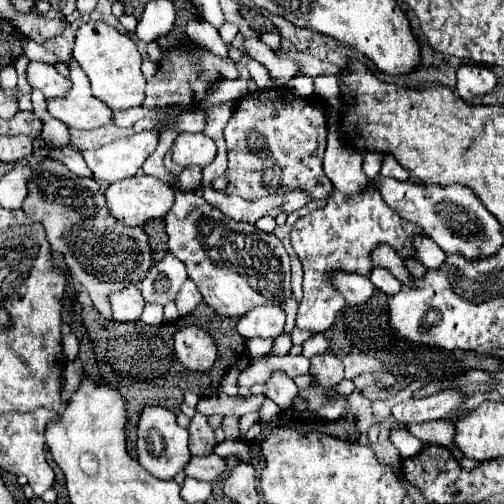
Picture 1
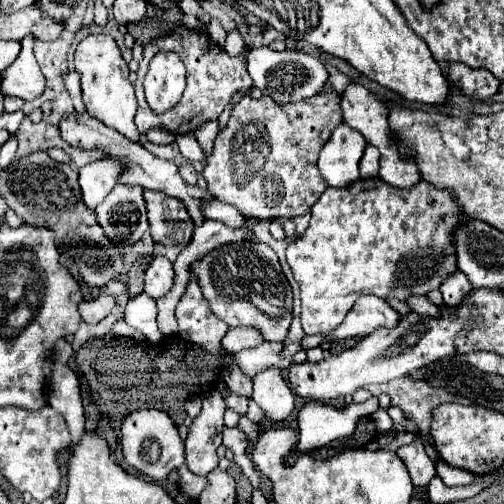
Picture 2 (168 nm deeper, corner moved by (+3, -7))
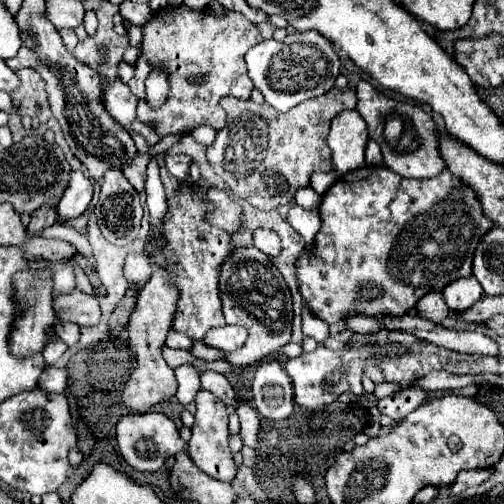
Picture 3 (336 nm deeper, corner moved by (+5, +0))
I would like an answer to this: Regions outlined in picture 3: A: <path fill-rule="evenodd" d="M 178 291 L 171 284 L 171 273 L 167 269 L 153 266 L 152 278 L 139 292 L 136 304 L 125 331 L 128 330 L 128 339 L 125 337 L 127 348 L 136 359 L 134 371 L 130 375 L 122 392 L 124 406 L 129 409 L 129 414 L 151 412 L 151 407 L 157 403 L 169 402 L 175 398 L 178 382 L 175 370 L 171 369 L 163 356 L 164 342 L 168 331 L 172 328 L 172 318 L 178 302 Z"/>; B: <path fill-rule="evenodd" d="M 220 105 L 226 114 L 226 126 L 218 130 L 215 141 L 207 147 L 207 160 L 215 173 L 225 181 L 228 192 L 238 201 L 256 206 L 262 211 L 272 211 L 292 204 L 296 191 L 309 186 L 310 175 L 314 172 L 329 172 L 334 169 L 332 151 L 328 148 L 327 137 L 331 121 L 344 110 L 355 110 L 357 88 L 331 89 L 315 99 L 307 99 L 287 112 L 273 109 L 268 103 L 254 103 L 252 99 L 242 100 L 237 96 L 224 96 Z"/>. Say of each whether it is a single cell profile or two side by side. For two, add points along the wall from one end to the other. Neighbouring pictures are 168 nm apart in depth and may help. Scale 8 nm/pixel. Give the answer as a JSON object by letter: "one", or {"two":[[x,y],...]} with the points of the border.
{"A":"one","B":"one"}

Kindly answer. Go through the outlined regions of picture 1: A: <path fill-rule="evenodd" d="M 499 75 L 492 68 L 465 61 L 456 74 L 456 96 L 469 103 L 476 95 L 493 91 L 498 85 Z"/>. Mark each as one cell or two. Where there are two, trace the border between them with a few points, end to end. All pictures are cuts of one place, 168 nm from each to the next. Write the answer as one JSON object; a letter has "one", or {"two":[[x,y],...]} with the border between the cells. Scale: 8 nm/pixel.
{"A":"one"}

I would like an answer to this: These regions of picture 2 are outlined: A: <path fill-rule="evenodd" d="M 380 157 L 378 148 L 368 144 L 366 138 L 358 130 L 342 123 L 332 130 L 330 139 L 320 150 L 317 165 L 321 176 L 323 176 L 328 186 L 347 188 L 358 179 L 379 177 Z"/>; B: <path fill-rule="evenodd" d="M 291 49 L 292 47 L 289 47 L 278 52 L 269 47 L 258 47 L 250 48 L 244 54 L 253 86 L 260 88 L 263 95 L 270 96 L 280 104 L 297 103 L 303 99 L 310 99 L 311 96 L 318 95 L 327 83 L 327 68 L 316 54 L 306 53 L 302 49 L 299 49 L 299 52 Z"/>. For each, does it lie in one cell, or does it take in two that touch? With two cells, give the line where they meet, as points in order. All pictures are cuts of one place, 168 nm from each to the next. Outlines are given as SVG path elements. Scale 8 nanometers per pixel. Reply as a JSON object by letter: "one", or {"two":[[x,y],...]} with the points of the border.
{"A":{"two":[[368,144],[364,148],[358,162],[358,175],[361,178]]},"B":"one"}

